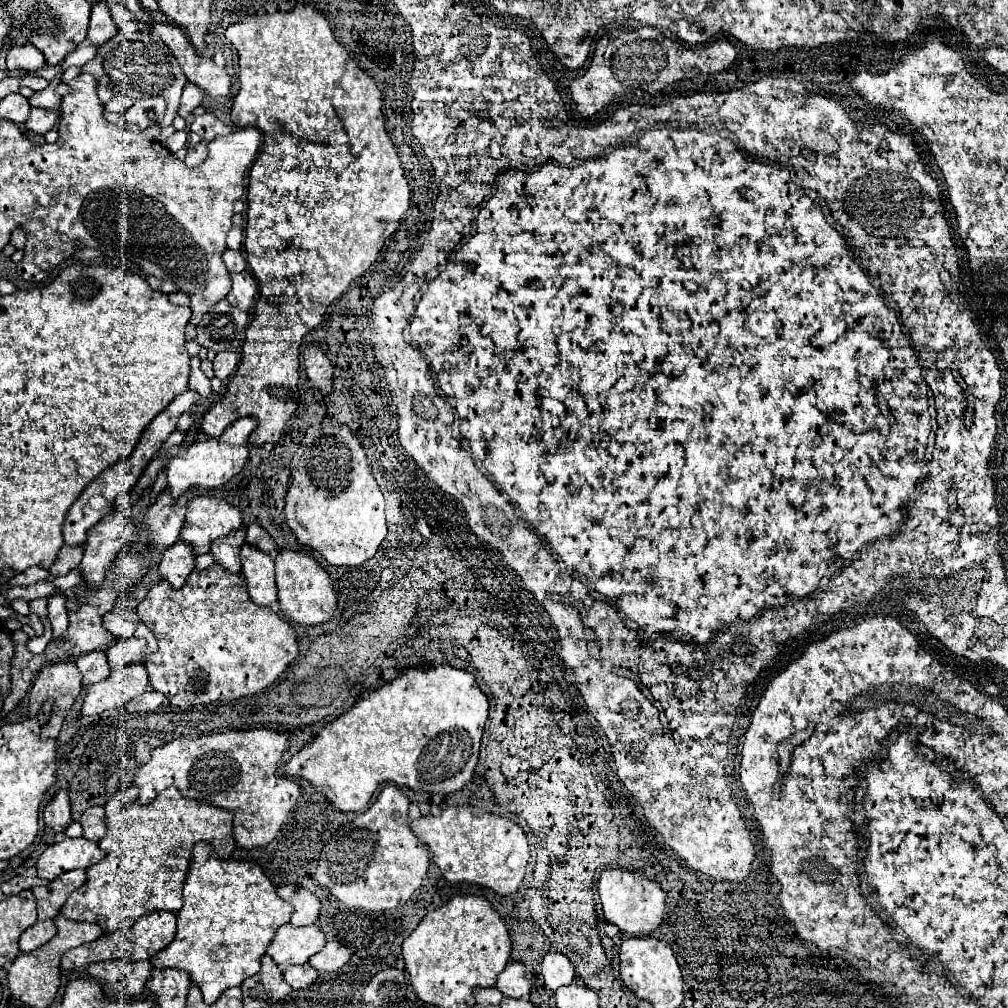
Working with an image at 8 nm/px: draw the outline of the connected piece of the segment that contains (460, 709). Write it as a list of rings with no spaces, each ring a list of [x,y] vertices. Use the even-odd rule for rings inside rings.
[[[449,664],[407,668],[393,682],[369,692],[345,714],[325,724],[323,730],[291,756],[283,766],[283,774],[307,780],[317,788],[339,812],[361,812],[369,804],[373,792],[381,784],[407,786],[429,794],[451,794],[461,790],[473,776],[479,758],[479,744],[487,720],[489,702],[477,686],[473,674],[457,670]]]

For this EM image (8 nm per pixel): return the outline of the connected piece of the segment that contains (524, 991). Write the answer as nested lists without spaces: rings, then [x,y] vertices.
[[[509,962],[505,970],[497,976],[497,990],[501,990],[507,998],[527,998],[531,984],[525,978],[525,966],[519,962]]]

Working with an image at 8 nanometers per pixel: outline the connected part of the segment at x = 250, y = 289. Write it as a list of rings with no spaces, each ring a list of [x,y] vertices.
[[[233,272],[231,274],[231,290],[225,296],[231,306],[241,310],[249,310],[257,294],[257,282],[249,272]]]

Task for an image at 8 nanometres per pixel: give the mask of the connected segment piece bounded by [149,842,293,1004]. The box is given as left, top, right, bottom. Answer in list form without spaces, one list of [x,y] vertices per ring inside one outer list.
[[[197,842],[191,852],[191,862],[183,886],[183,908],[177,912],[177,934],[175,940],[157,952],[149,962],[153,968],[179,968],[187,970],[191,984],[203,992],[207,1004],[215,1004],[223,990],[241,986],[245,978],[259,972],[259,960],[265,954],[277,928],[287,924],[293,906],[275,894],[275,886],[263,874],[263,870],[251,862],[219,860],[209,844]]]

